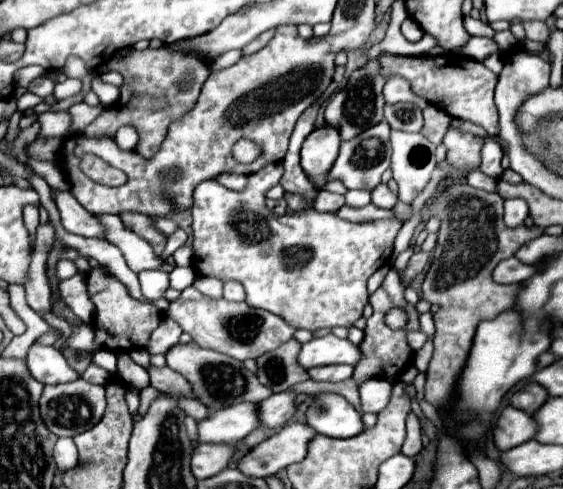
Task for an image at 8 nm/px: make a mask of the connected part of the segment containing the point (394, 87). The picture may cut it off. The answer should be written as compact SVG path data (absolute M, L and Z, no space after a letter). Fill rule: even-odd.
M394 74L392 78L388 78L386 86L383 88L383 96L387 104L395 104L398 101L406 100L412 102L416 106L428 106L430 102L426 102L424 98L416 96L410 88L410 82L398 74Z

